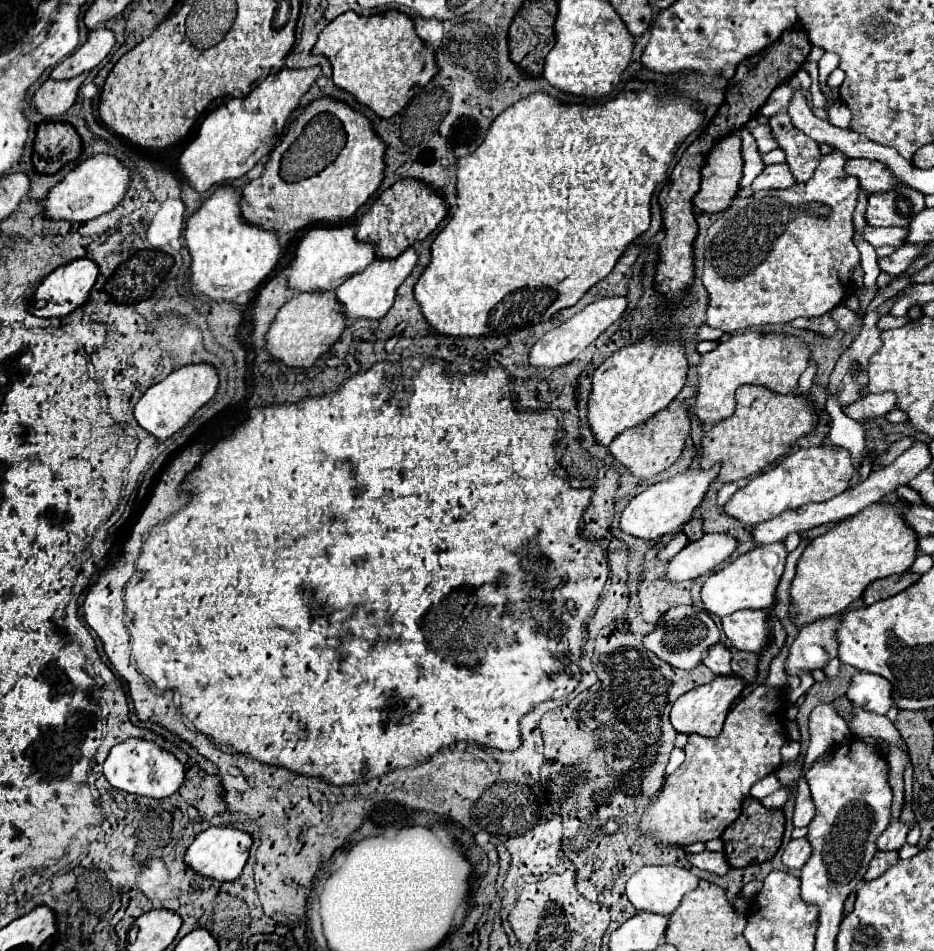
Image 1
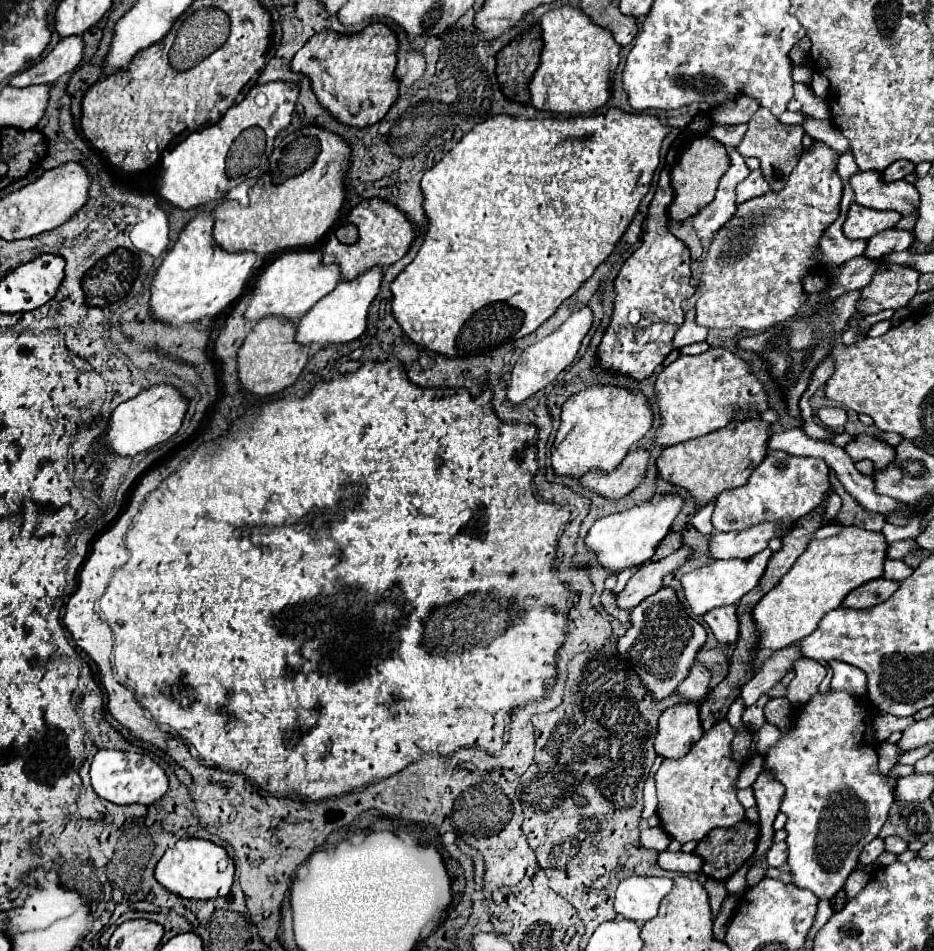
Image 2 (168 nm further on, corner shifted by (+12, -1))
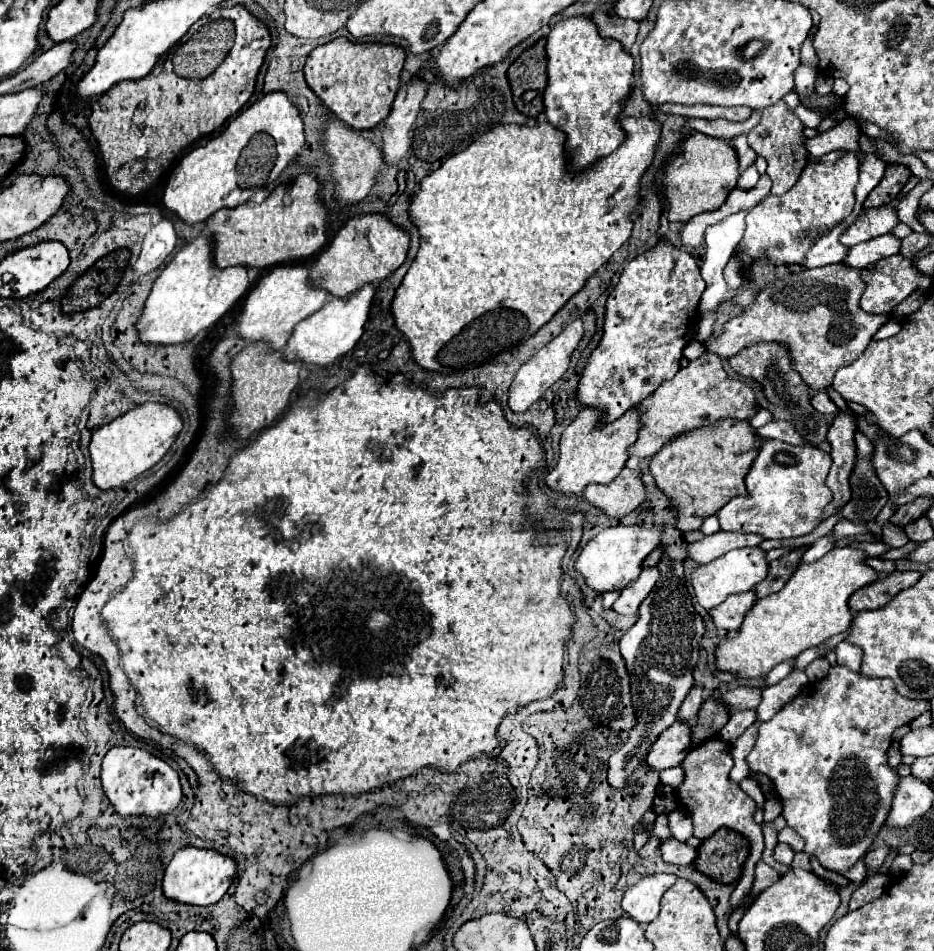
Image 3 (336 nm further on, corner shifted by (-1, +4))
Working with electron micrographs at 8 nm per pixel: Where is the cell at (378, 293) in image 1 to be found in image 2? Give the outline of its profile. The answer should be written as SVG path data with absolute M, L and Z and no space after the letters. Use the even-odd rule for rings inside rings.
M372 268L360 274L352 282L340 282L326 298L322 298L300 322L296 328L296 342L310 346L310 344L346 344L356 340L366 330L366 316L368 306L378 294L382 280L382 268Z

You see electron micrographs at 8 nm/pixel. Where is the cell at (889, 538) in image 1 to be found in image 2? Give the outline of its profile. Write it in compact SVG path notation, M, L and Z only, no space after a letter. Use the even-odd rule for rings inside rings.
M844 526L838 536L826 540L812 540L778 586L754 606L754 622L760 630L758 646L774 652L814 632L824 614L838 608L848 592L882 576L886 548L888 544L880 532L868 532L856 526Z

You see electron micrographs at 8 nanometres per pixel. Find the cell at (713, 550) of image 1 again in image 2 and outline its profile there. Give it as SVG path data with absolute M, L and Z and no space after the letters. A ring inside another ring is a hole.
M680 548L674 554L658 560L658 562L646 562L640 570L628 580L626 588L616 596L616 604L622 610L632 610L638 606L644 598L658 592L662 588L662 578L672 572L674 568L682 566L688 558L688 548Z

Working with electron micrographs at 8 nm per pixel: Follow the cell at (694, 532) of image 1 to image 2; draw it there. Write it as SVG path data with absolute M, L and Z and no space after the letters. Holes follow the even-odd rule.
M668 532L668 536L658 544L658 548L656 548L656 552L654 552L652 558L660 560L660 558L676 552L680 546L682 546L682 536L678 532Z

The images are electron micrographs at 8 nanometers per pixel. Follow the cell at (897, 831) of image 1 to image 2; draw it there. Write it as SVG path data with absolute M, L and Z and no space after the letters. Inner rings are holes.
M874 838L864 850L862 850L862 854L860 854L860 864L872 864L880 854L884 852L884 840L880 840L880 838Z

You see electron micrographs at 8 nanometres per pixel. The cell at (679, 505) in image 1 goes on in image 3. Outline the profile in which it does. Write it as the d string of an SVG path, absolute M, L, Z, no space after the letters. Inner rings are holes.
M655 523L605 527L585 545L585 549L575 561L575 567L585 577L589 587L595 589L597 593L623 589L631 581L635 581L635 577L639 577L639 573L643 571L645 557L661 545L661 535L663 535L663 525L655 525Z

